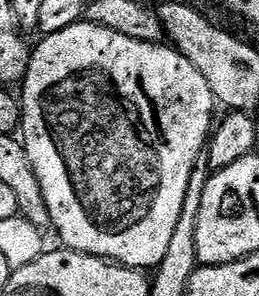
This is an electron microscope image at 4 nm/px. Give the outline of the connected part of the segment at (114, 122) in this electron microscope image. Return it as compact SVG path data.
M81 22L66 26L66 30L45 36L39 42L41 44L37 48L35 45L31 49L28 73L22 81L24 96L22 95L19 131L24 132L22 143L30 158L30 166L34 166L34 174L38 174L38 186L42 186L42 198L46 202L51 227L56 227L56 232L64 243L61 245L65 249L85 252L87 256L98 256L125 268L155 269L162 258L166 258L166 250L170 250L170 238L174 238L174 230L186 202L186 186L190 186L190 174L194 174L194 166L202 159L214 128L212 111L218 108L218 104L210 86L206 86L206 78L202 78L202 74L198 74L198 70L190 66L188 59L167 43L138 42L134 38L126 38L126 34L118 34L97 24Z

